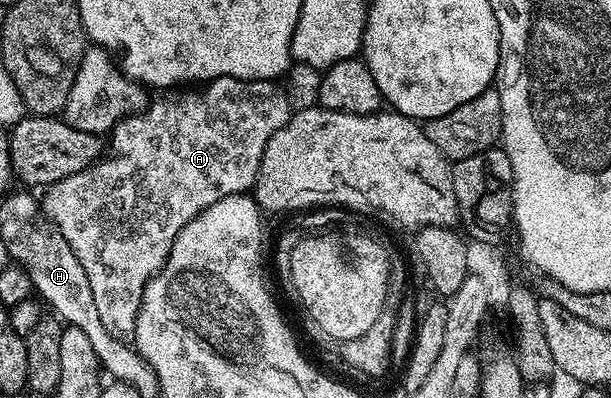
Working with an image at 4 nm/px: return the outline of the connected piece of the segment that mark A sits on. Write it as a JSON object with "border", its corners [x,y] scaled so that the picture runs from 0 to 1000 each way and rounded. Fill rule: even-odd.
{"border":[[[352,193],[349,204],[336,204],[319,219],[301,219],[293,229],[275,229],[267,239],[255,241],[262,244],[250,241],[242,261],[227,284],[223,284],[223,304],[216,304],[216,394],[203,394],[203,405],[187,405],[178,392],[170,399],[170,425],[157,425],[157,435],[142,435],[137,425],[133,435],[105,445],[100,455],[77,467],[70,477],[72,495],[69,492],[74,543],[106,595],[108,611],[115,616],[116,631],[121,631],[121,641],[126,643],[129,661],[134,661],[136,678],[146,693],[155,769],[167,796],[169,819],[173,822],[175,832],[180,832],[180,842],[198,852],[214,849],[221,839],[229,764],[236,749],[239,721],[245,711],[245,701],[254,696],[272,661],[285,601],[291,601],[298,570],[304,570],[304,560],[316,555],[337,520],[357,510],[357,500],[370,500],[376,490],[390,490],[391,485],[404,487],[417,467],[437,354],[463,319],[475,291],[470,241],[465,236],[463,221],[442,204],[398,204],[381,193]]]}

